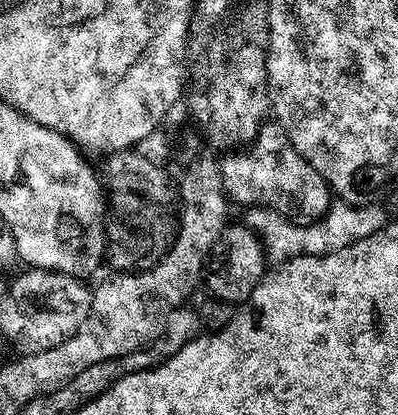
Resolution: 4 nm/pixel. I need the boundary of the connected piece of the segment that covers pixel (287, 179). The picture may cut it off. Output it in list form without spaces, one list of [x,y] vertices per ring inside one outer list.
[[[266,123],[260,129],[252,144],[247,146],[246,151],[232,151],[227,154],[228,158],[220,161],[220,174],[224,191],[229,202],[236,201],[243,207],[263,207],[278,211],[287,221],[292,221],[295,225],[312,225],[316,221],[322,220],[328,212],[328,206],[333,204],[334,197],[328,185],[314,171],[290,143],[290,139],[284,134],[284,128],[279,123]]]

